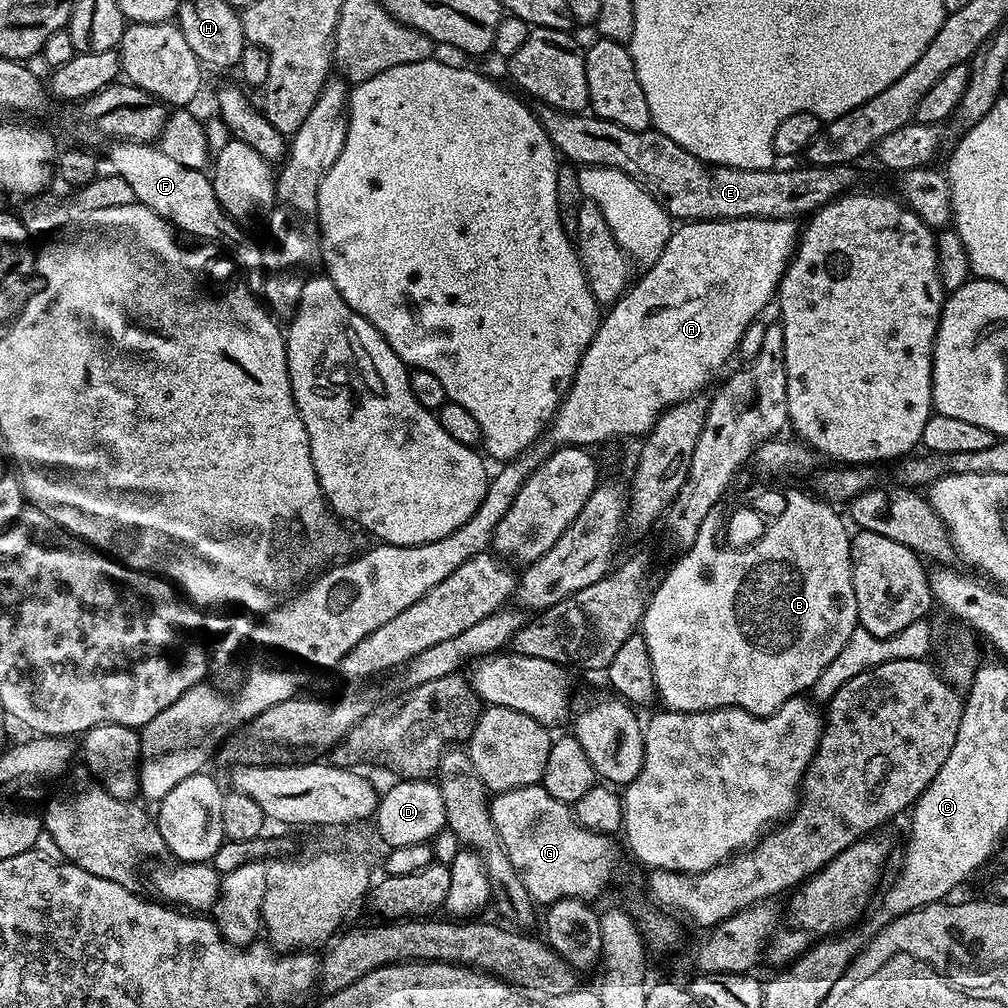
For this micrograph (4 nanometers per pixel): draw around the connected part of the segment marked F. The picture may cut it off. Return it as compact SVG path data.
M131 138L116 142L108 152L108 160L112 163L111 171L121 176L126 186L130 186L135 203L145 204L147 208L154 210L154 214L168 221L173 229L181 233L189 232L190 235L200 239L197 241L211 242L225 253L228 251L227 255L243 271L244 268L248 272L261 271L264 268L264 253L261 245L259 243L256 245L244 233L247 231L225 212L214 194L211 179L201 169L174 162L174 158L162 154L162 150L155 143Z

